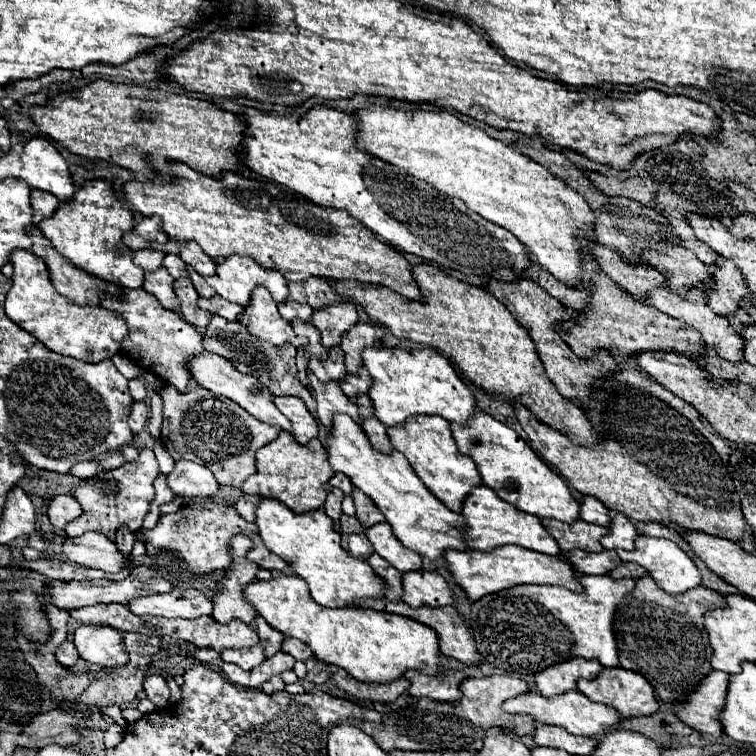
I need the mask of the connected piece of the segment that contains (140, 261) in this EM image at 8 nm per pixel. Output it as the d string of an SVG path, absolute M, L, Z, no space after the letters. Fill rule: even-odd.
M141 249L141 251L135 251L133 253L133 263L145 271L155 271L161 267L163 263L163 253L161 251L155 251L155 249Z

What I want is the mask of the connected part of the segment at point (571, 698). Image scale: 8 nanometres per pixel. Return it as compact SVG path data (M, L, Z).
M527 691L523 695L507 699L503 703L503 711L505 713L525 713L525 715L531 715L537 723L557 725L557 727L567 729L573 735L585 735L585 737L599 737L605 731L619 727L619 715L615 713L615 709L607 709L605 705L595 705L595 703L587 701L587 697L583 697L583 693L579 693L579 691L567 691L557 697L543 697L537 691Z

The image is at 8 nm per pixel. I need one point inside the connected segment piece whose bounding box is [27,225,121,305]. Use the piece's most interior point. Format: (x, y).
(78, 285)

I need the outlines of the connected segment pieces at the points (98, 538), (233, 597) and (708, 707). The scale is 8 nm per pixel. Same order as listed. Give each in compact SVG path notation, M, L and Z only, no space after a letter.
M83 533L75 539L65 539L63 541L63 553L67 561L77 563L81 567L91 567L91 569L101 569L107 573L117 573L123 567L129 565L125 557L117 551L117 545L109 539L105 539L99 533Z
M235 535L229 541L229 555L233 561L225 569L225 577L217 583L217 591L211 597L211 617L215 617L215 621L221 625L227 625L231 619L251 623L257 615L255 609L243 599L243 587L255 581L255 571L259 569L247 559L251 547L251 539L245 535Z
M723 671L707 673L695 691L691 691L681 701L675 701L673 713L691 729L721 737L723 731L719 725L719 709L723 709L727 681L729 675Z

